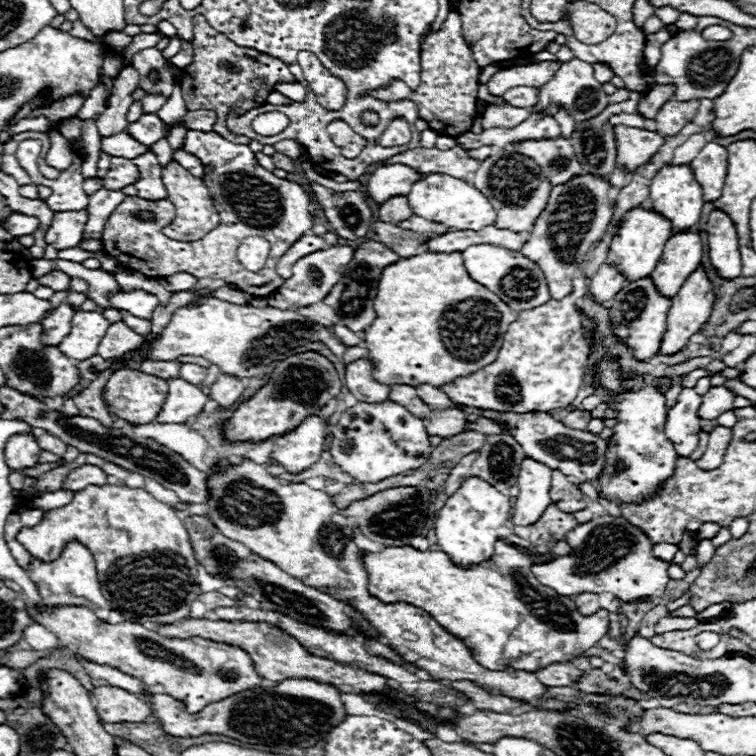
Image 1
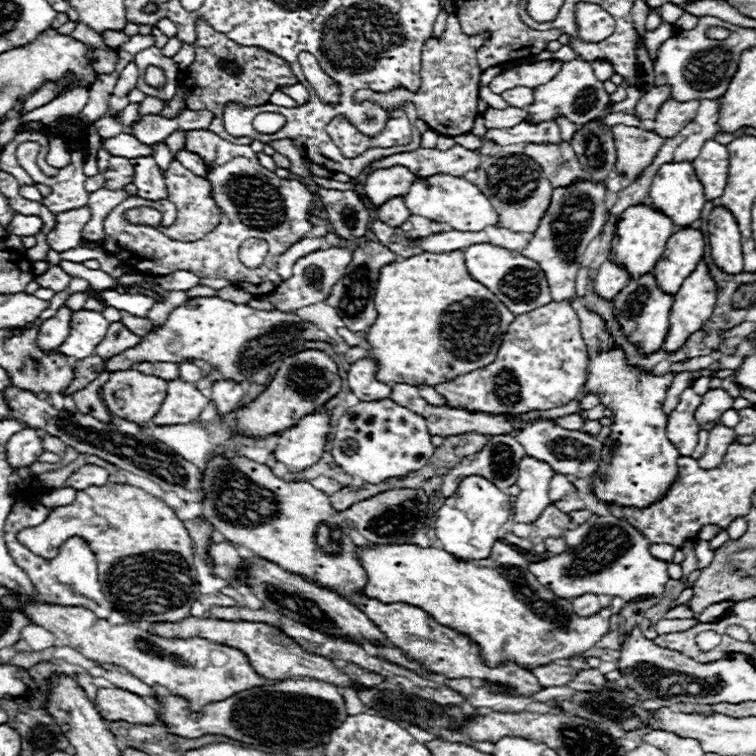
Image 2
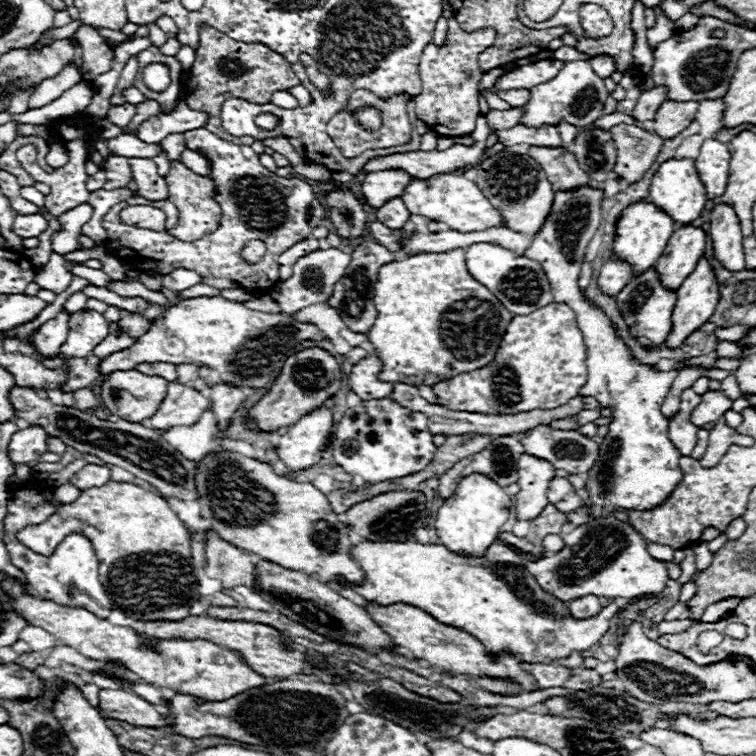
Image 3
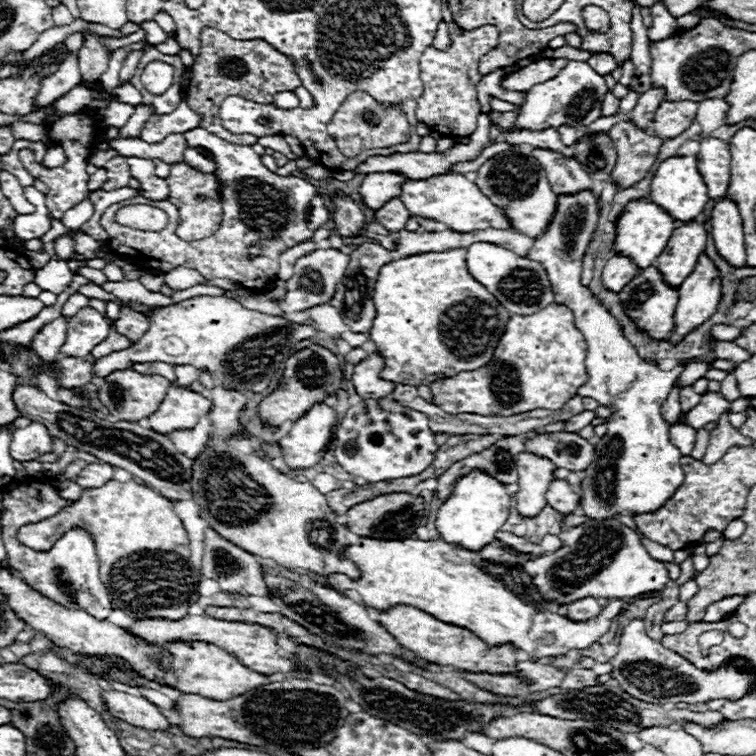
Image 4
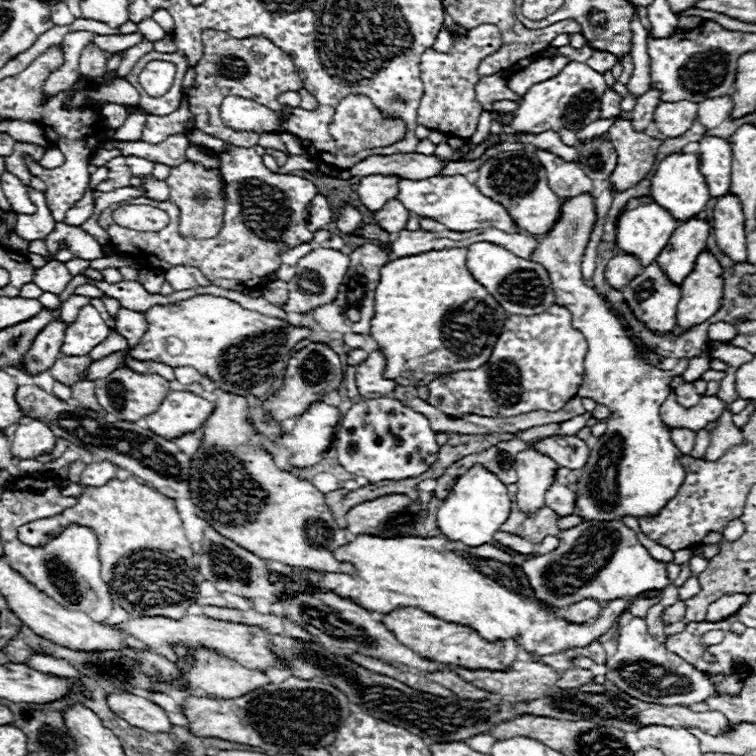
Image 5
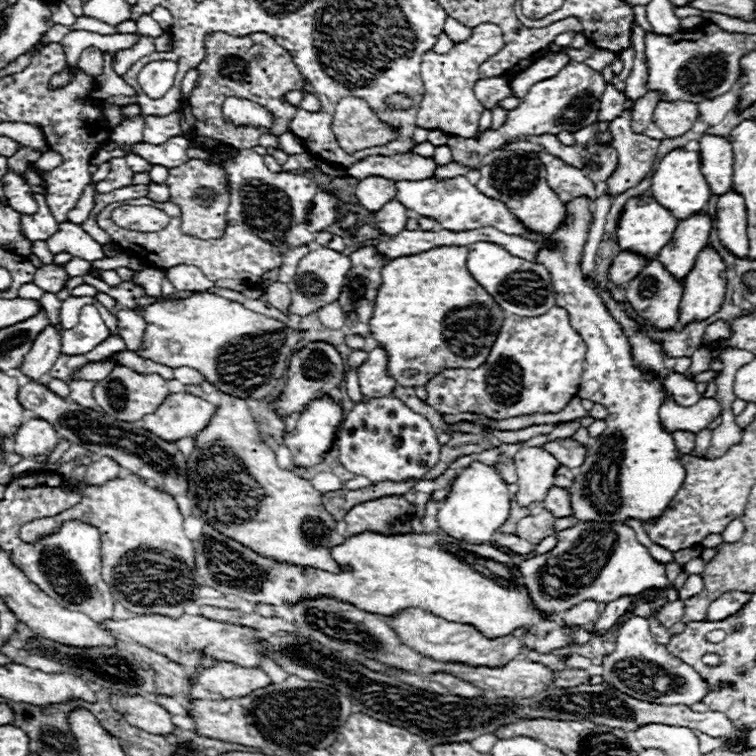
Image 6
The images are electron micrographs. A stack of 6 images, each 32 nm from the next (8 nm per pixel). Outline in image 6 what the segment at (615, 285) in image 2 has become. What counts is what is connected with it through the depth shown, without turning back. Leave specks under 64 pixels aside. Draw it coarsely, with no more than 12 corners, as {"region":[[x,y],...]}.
{"region":[[620,252],[608,270],[616,286],[628,284],[644,268],[636,254]]}

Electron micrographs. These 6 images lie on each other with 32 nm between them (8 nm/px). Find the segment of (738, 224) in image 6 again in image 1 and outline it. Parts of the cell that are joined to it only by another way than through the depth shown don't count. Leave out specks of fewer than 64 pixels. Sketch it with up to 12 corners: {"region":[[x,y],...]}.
{"region":[[728,214],[706,222],[710,264],[722,278],[742,270],[738,236]]}

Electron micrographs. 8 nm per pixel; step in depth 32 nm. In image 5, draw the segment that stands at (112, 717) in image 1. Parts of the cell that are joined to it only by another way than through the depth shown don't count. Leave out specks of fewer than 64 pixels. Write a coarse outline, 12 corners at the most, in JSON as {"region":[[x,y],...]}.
{"region":[[106,694],[110,710],[152,734],[172,728],[164,710],[142,696]]}

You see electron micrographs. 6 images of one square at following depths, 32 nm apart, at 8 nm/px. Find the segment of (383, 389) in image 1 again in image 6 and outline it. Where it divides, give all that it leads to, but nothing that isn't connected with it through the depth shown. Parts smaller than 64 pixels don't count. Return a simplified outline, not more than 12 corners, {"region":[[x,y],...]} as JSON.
{"region":[[378,346],[356,368],[362,396],[392,394],[386,352]]}

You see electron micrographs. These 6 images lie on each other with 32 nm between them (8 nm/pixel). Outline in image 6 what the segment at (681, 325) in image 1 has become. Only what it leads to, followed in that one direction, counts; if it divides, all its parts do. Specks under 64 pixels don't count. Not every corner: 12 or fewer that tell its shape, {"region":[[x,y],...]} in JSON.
{"region":[[706,246],[684,278],[678,322],[722,308],[726,266]]}

